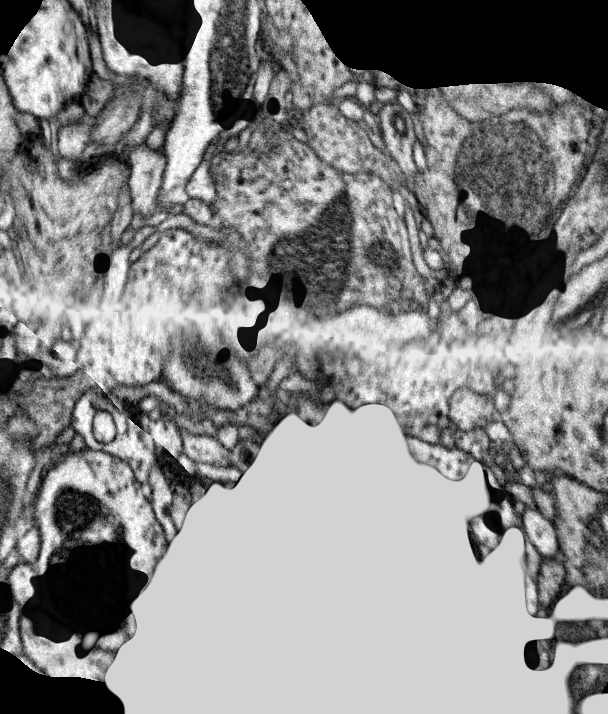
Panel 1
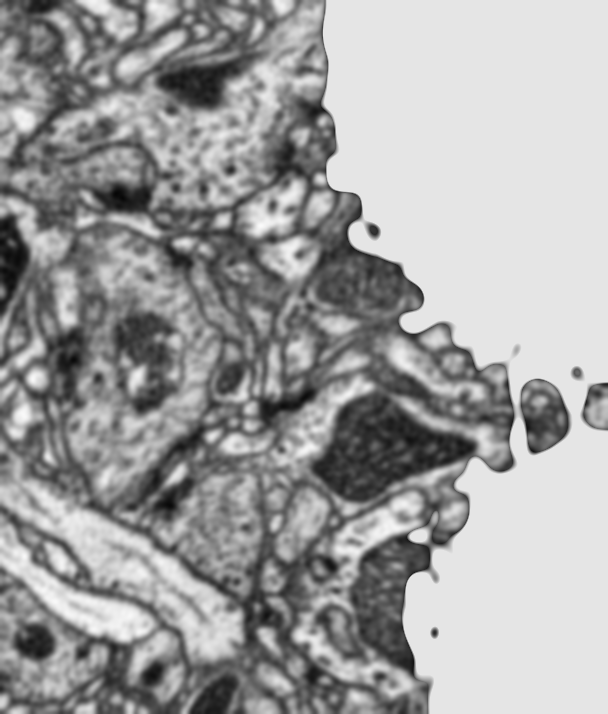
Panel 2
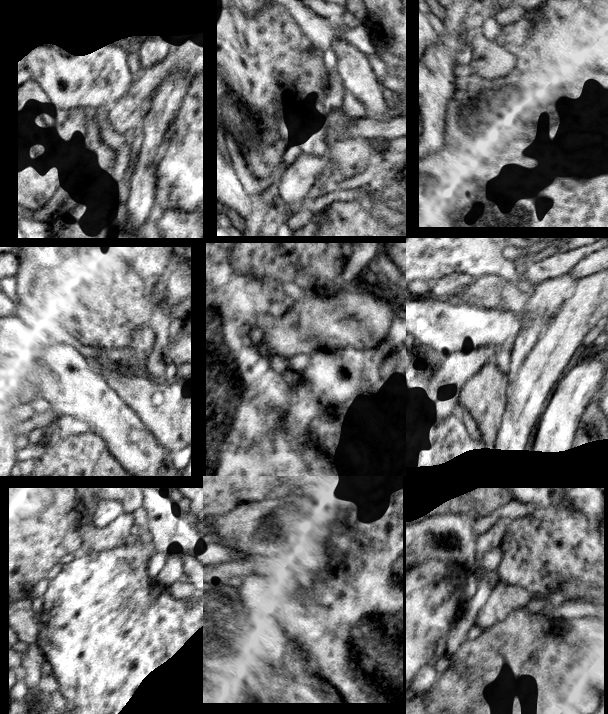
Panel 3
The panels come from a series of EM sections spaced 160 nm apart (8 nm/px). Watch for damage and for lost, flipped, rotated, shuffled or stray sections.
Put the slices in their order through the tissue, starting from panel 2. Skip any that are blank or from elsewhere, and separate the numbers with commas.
2, 3, 1

